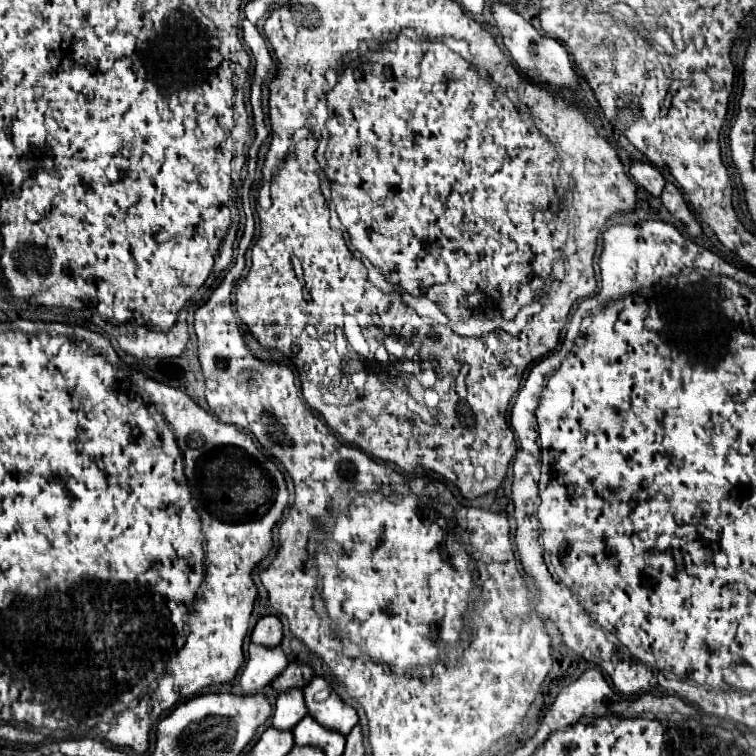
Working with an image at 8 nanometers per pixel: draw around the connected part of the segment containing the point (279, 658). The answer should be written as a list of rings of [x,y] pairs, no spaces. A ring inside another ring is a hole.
[[[250,643],[248,661],[240,677],[240,689],[246,695],[258,693],[262,687],[270,685],[288,665],[288,659],[280,647],[266,649],[262,645]]]

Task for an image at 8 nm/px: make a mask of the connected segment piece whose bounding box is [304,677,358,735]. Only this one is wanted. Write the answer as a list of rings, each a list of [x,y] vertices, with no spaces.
[[[314,677],[304,687],[304,699],[306,699],[308,715],[330,731],[348,735],[358,723],[356,711],[346,703],[342,703],[340,697],[332,691],[332,687],[322,677]]]

